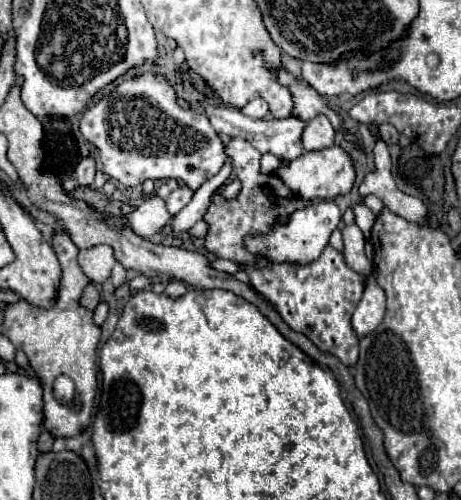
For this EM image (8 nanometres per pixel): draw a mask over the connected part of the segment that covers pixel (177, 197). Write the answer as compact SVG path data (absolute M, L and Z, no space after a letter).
M179 187L179 189L175 189L175 191L167 197L167 201L165 201L167 211L169 211L171 215L177 215L177 213L191 201L191 197L193 197L193 191L191 191L189 187Z

